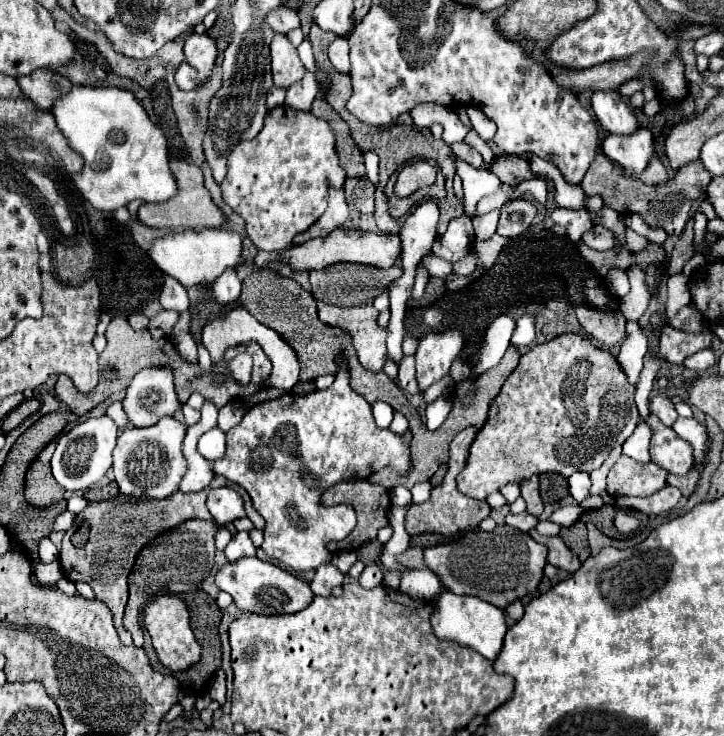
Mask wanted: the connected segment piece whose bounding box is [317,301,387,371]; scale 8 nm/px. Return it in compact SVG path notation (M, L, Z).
M317 301L317 309L321 321L347 331L357 351L359 363L365 365L365 369L369 371L383 369L385 355L387 355L387 347L385 347L387 327L377 325L379 311L373 305L343 309L343 307Z

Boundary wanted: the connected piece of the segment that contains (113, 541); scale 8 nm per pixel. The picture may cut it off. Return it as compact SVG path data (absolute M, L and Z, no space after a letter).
M217 475L203 491L199 493L173 493L171 497L165 497L165 499L149 499L149 497L125 497L123 493L117 495L115 499L109 499L109 501L99 501L99 503L89 503L81 515L79 515L79 521L87 519L91 523L91 533L89 533L89 541L83 549L77 549L73 547L71 543L71 535L75 529L69 529L63 537L63 545L61 545L61 555L59 555L59 561L61 561L61 567L65 571L65 577L71 579L71 581L85 581L93 587L95 591L95 597L99 601L103 601L111 613L113 613L113 619L115 619L115 627L119 631L119 637L125 645L131 645L131 633L123 627L123 609L125 609L125 603L127 603L127 595L129 595L129 589L127 589L127 577L129 573L133 571L133 565L135 565L135 559L139 555L139 551L149 543L153 541L153 537L189 521L189 519L205 519L205 521L211 521L211 513L209 509L205 507L205 499L207 499L207 493L213 489L213 487L233 487L235 491L239 491L245 501L247 501L247 513L251 517L251 521L255 523L257 529L263 529L265 527L265 519L253 509L251 505L251 497L247 495L245 489L241 489L237 483L233 481L227 481L225 477Z

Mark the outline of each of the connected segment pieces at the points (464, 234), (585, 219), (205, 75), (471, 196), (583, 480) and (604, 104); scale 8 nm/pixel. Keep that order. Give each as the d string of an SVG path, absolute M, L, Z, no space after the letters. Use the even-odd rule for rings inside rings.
M461 215L449 221L449 227L441 239L435 241L433 253L437 257L443 257L447 261L459 261L471 251L471 243L475 239L475 231L471 225L471 219Z
M559 207L559 209L555 209L551 213L551 219L557 225L561 225L561 227L567 229L567 235L569 235L569 239L572 242L580 241L581 235L593 227L591 217L589 217L589 213L585 209L575 211L575 209L563 209L563 207Z
M191 33L187 35L185 39L185 61L197 69L197 85L205 85L209 79L211 79L211 73L213 73L213 67L217 63L217 55L219 55L219 49L217 49L217 43L207 35L197 35L197 33Z
M455 161L457 173L463 179L463 211L465 213L475 213L475 207L481 197L491 195L497 191L501 181L491 173L491 171L481 171L471 167L465 161Z
M577 471L573 473L569 479L569 493L573 495L573 499L577 501L577 505L589 495L589 487L591 487L591 481L589 481L589 475L583 473L583 471Z
M595 91L591 97L593 113L599 121L599 125L607 133L617 133L617 135L631 135L637 131L637 119L627 105L627 99L621 97L619 91Z

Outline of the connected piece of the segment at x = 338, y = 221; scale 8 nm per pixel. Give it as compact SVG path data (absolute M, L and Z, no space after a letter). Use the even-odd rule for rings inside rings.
M331 189L329 191L329 207L327 211L305 231L305 233L299 233L293 243L295 245L301 245L313 237L327 237L333 229L341 227L345 221L349 219L349 207L345 203L345 195L343 195L343 189L335 191Z

